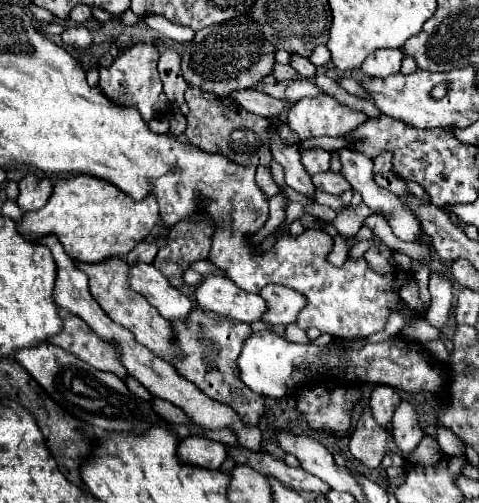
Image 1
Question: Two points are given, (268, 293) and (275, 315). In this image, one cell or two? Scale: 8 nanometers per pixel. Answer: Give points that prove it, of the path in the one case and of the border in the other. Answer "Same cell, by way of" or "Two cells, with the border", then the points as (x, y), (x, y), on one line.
Same cell, by way of (273, 304)

